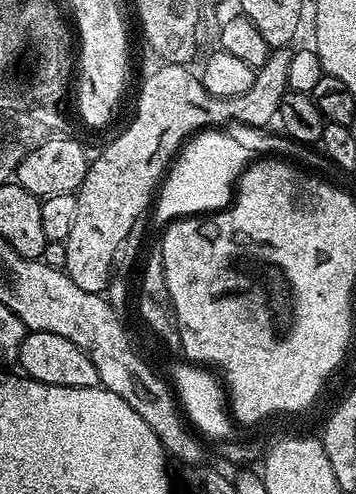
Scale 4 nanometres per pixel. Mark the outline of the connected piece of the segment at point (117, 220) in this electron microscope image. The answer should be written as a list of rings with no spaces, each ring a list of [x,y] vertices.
[[[277,49],[274,50],[268,57],[265,64],[262,67],[256,68],[257,76],[255,81],[251,85],[251,89],[247,89],[247,93],[239,93],[235,97],[215,97],[215,93],[207,93],[207,89],[203,89],[200,78],[196,74],[193,75],[188,70],[190,69],[185,65],[161,65],[158,71],[153,71],[145,79],[145,84],[141,87],[141,92],[137,95],[137,112],[133,115],[133,120],[98,153],[97,159],[95,158],[90,162],[89,168],[87,169],[87,177],[83,181],[83,185],[78,191],[75,192],[79,205],[75,212],[75,221],[71,224],[71,233],[65,239],[67,261],[64,265],[65,274],[71,277],[71,281],[75,281],[75,285],[79,285],[79,289],[87,289],[87,293],[101,293],[108,288],[111,280],[114,278],[115,272],[113,272],[113,262],[117,259],[117,250],[121,247],[121,242],[128,237],[133,231],[133,226],[137,223],[137,218],[141,214],[150,210],[151,204],[155,199],[155,192],[158,190],[159,184],[162,182],[163,176],[166,174],[167,168],[172,164],[176,154],[181,150],[183,144],[198,131],[204,131],[206,129],[217,129],[222,125],[229,125],[225,123],[242,123],[245,127],[265,127],[269,122],[274,122],[277,119],[277,110],[279,105],[283,101],[285,92],[289,90],[287,85],[287,65],[291,65],[291,54],[288,50]]]

